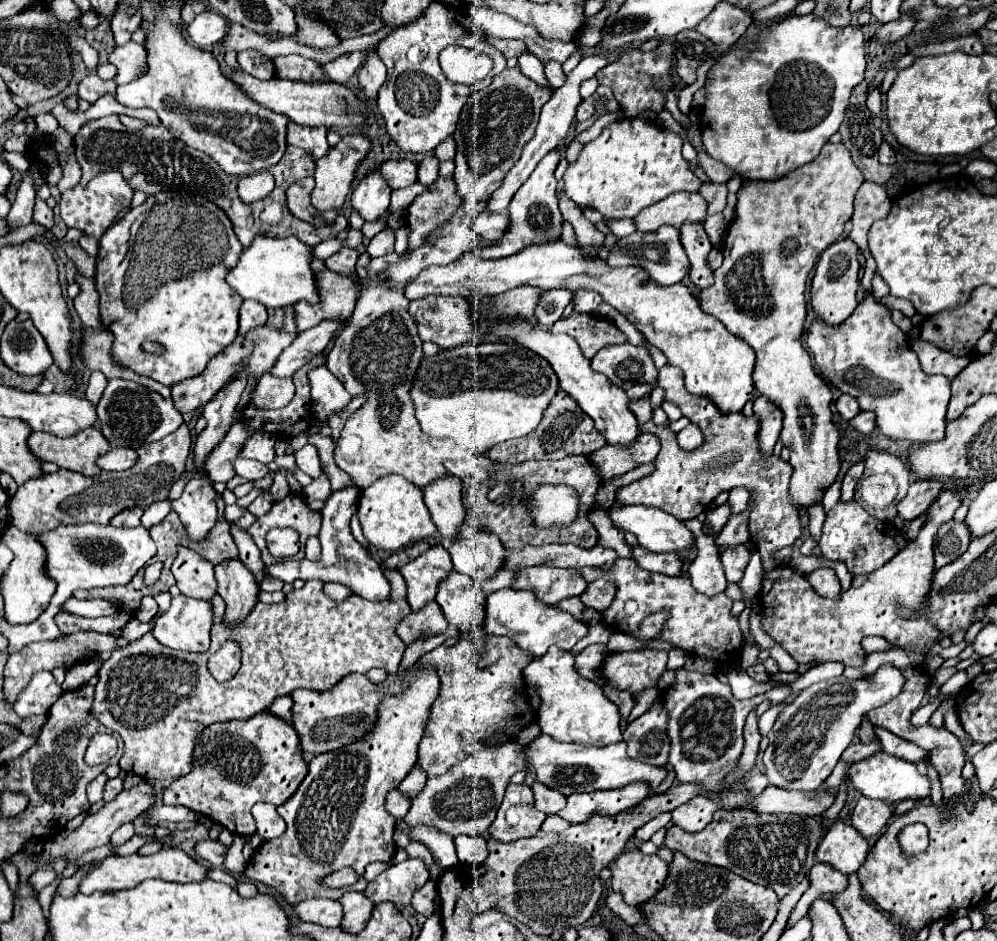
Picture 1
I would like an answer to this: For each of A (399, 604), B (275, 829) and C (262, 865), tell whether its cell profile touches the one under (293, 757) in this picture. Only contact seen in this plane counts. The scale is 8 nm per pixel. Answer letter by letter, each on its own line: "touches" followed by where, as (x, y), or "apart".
A: touches (203, 730)
B: touches (252, 813)
C: touches (297, 788)

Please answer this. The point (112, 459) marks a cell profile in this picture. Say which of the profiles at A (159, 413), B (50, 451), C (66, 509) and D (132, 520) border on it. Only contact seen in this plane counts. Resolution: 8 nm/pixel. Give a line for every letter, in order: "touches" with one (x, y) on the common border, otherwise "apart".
A: touches (125, 447)
B: touches (99, 458)
C: touches (127, 468)
D: apart

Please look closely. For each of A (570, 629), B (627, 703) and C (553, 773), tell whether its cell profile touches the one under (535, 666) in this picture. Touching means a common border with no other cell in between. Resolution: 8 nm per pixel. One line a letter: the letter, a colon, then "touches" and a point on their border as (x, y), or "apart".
A: touches (553, 646)
B: touches (617, 709)
C: touches (578, 743)

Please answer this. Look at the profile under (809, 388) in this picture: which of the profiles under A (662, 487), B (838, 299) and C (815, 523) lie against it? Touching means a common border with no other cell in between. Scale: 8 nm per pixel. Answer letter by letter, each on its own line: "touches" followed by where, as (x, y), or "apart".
A: touches (789, 489)
B: touches (826, 249)
C: touches (812, 503)

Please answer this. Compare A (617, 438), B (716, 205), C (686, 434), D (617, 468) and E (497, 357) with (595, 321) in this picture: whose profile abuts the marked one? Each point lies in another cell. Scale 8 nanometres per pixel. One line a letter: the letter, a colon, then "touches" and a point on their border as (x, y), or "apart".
A: touches (572, 338)
B: apart
C: apart
D: apart
E: apart

